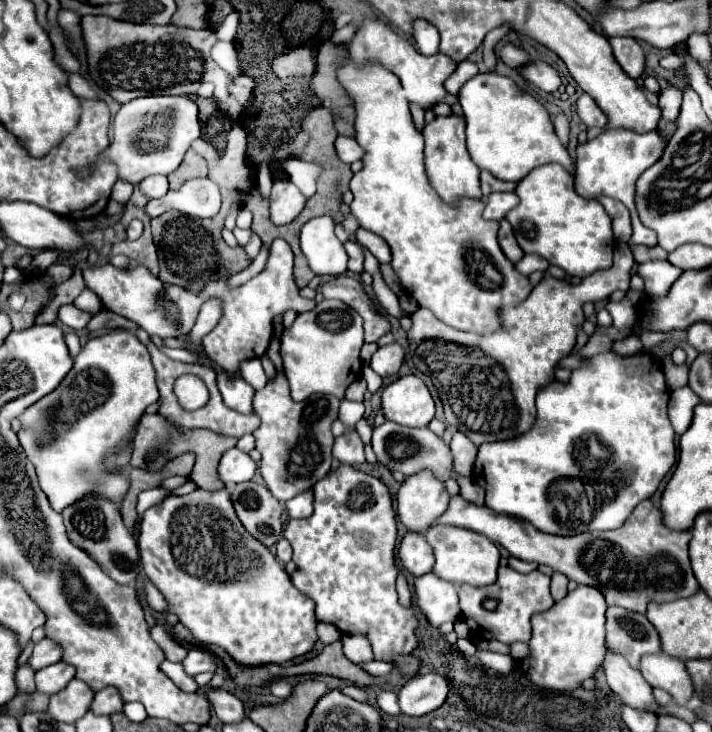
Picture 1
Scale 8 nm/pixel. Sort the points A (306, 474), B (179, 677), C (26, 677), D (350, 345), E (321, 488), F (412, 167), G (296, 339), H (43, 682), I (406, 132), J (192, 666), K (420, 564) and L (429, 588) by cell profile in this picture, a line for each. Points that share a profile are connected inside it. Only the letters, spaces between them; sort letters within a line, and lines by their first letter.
A
B
C
D G
E
F I
H
J
K
L

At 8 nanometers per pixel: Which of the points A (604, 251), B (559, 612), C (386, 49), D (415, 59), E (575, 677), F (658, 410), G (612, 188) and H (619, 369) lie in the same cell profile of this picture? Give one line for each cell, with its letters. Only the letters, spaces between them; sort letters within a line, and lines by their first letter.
A
B E
C D
F H
G

